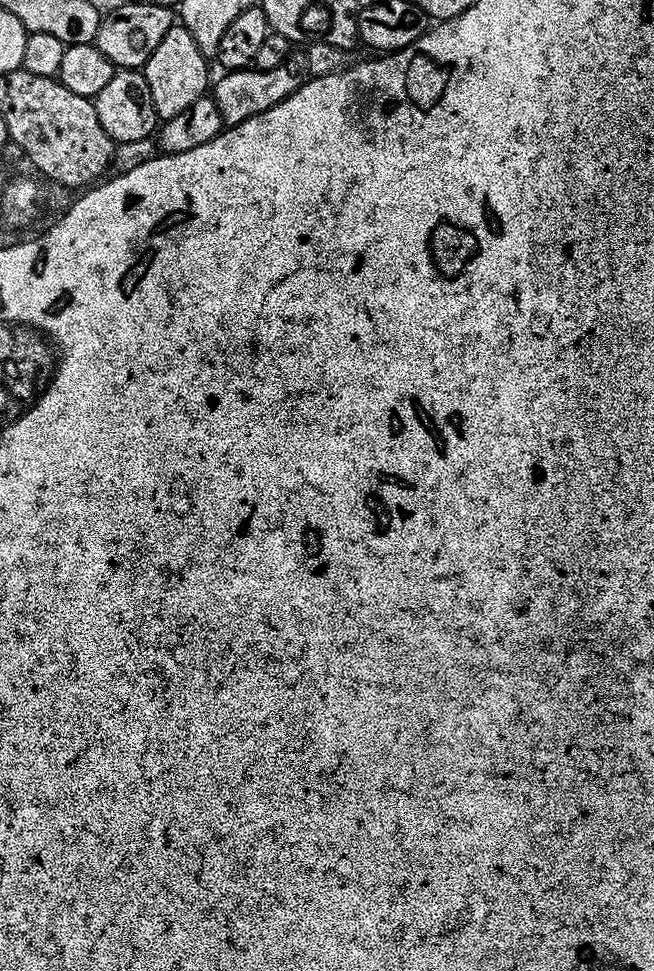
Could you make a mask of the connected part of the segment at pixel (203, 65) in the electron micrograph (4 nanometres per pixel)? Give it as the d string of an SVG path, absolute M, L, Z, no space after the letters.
M174 26L166 38L162 38L162 46L154 50L150 62L142 69L148 89L152 95L152 105L161 121L167 122L191 112L199 100L205 99L210 92L208 82L209 57L204 55L194 34L183 26Z

